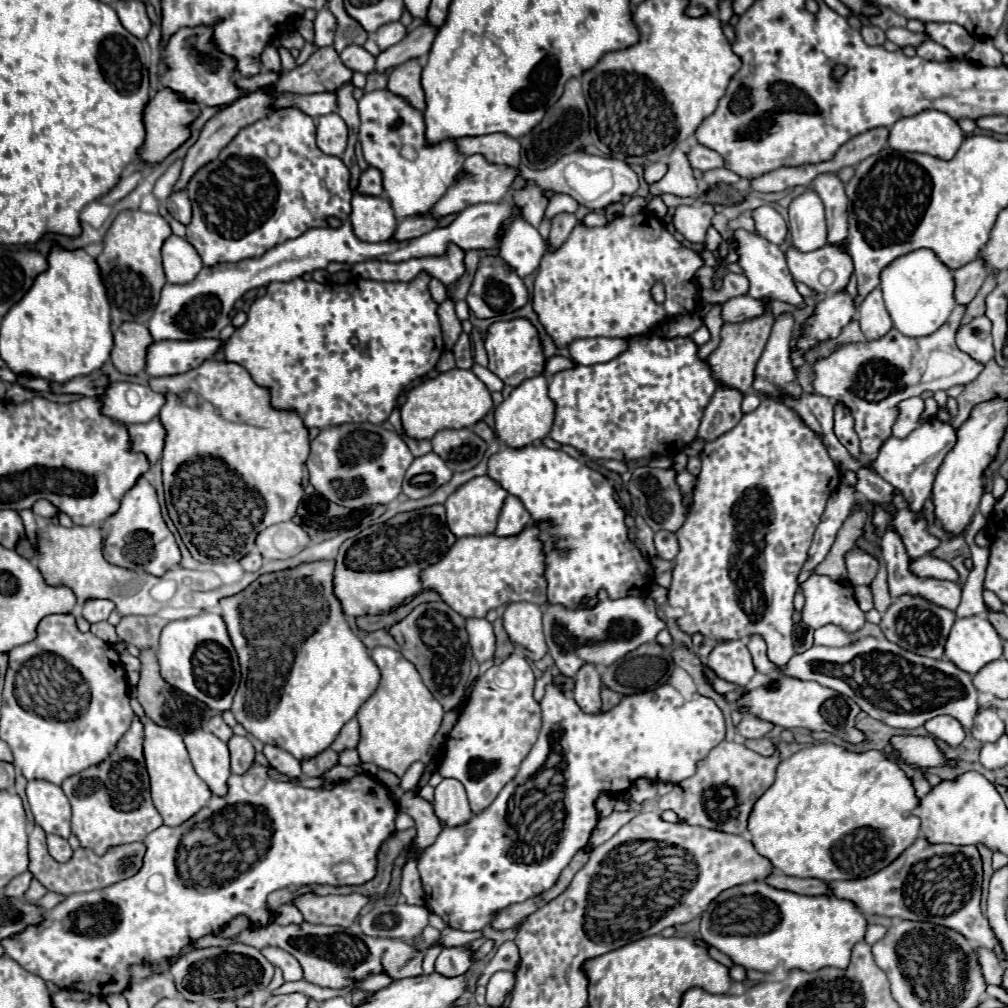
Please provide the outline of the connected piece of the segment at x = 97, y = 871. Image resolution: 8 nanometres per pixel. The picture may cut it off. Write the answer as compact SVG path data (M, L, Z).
M32 825L30 835L28 835L28 849L30 849L30 867L28 869L34 873L34 877L48 891L58 891L58 893L64 893L64 895L104 889L112 883L128 879L140 869L140 863L142 863L142 857L144 857L144 845L142 843L130 843L130 845L124 845L124 847L114 847L112 851L108 851L108 855L102 855L102 857L92 855L92 851L80 847L78 851L74 851L72 861L56 863L46 851L46 833L40 825Z

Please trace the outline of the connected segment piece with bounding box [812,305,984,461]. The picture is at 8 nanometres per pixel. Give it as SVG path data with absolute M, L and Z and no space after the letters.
M956 305L944 327L928 337L912 339L890 329L882 339L838 345L828 357L814 361L814 393L850 409L854 431L860 437L860 453L868 461L878 457L882 443L892 435L892 425L900 413L898 405L904 399L918 397L924 391L946 391L954 385L968 385L982 373L984 365L956 347L952 327L960 327L962 315L964 307Z

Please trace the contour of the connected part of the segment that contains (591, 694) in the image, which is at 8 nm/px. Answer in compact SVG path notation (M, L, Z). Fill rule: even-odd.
M584 663L576 677L574 687L574 701L586 713L600 713L600 675L592 663Z

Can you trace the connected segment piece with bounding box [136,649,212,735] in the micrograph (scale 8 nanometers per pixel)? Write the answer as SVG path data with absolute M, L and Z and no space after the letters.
M142 649L140 651L140 661L142 661L142 669L140 669L140 681L138 681L138 687L136 687L136 697L138 697L140 705L144 707L146 715L156 725L170 727L170 729L178 731L180 735L204 727L206 719L210 719L212 711L208 711L208 707L204 707L204 703L196 703L196 699L192 699L192 697L176 691L172 685L164 683L164 679L160 677L160 671L158 671L158 661L156 661L154 651L152 649Z

